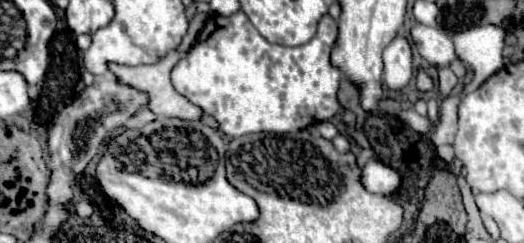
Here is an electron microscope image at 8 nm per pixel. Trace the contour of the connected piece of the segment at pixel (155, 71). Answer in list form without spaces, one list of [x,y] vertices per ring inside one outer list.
[[[170,50],[170,54],[166,54],[166,58],[160,58],[156,64],[148,64],[148,66],[118,66],[114,62],[110,62],[110,72],[116,76],[118,82],[126,84],[126,86],[134,86],[136,90],[142,90],[148,96],[148,108],[156,114],[156,116],[172,116],[172,118],[180,118],[180,120],[200,120],[202,110],[198,106],[194,106],[192,102],[188,102],[184,96],[180,96],[172,82],[170,82],[170,70],[174,68],[174,64],[180,60],[180,52]]]

